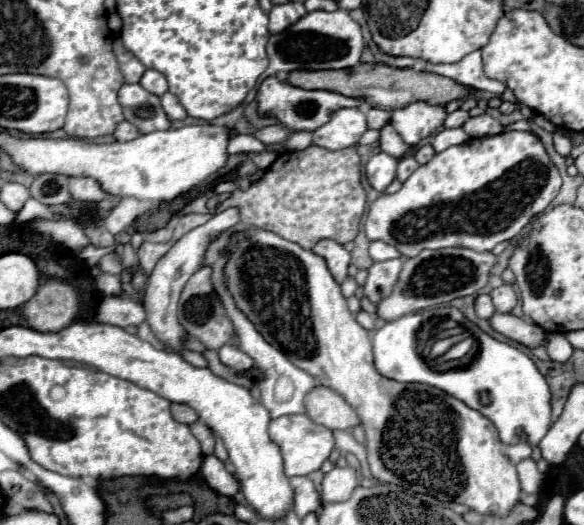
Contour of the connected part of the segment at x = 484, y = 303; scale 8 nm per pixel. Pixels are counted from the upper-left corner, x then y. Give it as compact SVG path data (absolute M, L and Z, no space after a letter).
M481 294L477 296L475 300L475 312L479 318L491 318L495 314L495 306L493 306L493 300L489 294Z

